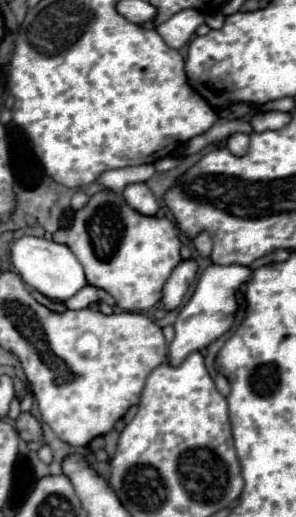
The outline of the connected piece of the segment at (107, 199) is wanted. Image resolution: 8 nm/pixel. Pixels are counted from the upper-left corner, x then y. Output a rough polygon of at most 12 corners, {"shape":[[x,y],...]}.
{"shape":[[100,190],[52,234],[90,286],[150,310],[180,258],[172,220]]}

